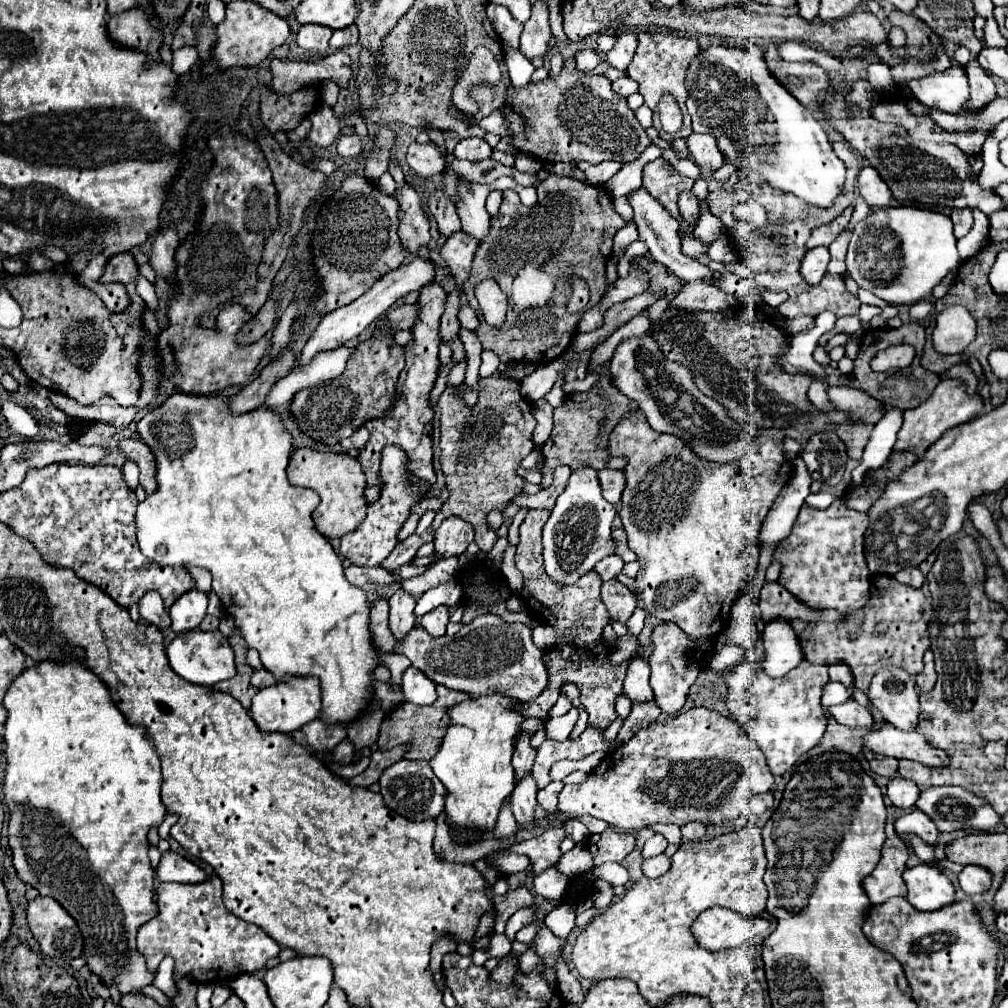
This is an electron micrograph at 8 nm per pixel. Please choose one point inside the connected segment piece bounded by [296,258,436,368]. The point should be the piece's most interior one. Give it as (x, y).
(336, 328)

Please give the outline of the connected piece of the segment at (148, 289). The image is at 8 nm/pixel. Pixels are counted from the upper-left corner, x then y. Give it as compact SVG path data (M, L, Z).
M140 274L136 276L136 292L140 294L140 298L146 302L146 306L156 312L156 294L154 294L154 286Z

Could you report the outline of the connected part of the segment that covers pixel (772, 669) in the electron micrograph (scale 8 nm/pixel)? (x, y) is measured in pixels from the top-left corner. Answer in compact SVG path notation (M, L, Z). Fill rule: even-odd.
M774 618L766 622L762 630L762 640L766 652L762 670L766 670L766 674L780 678L790 672L790 668L802 662L802 648L798 646L798 636L788 620Z

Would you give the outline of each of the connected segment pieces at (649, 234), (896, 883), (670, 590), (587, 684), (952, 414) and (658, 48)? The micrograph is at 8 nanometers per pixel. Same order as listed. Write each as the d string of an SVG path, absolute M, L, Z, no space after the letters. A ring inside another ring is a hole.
M642 188L632 190L628 194L628 202L634 208L634 222L638 226L640 240L648 246L648 250L650 250L650 254L652 254L652 258L656 262L662 262L664 266L668 266L668 270L678 274L678 278L682 278L684 282L700 280L700 278L710 276L710 268L708 266L704 266L698 260L692 260L692 258L682 254L680 244L678 244L678 238L680 238L678 236L678 220L670 218L670 214L666 214L666 210L654 198L650 198L650 194L646 190L642 190Z
M886 824L886 842L882 846L882 858L874 872L864 878L864 892L872 904L882 904L892 896L906 896L906 884L902 872L908 862L908 848L898 838L894 826Z
M640 408L626 414L626 418L614 426L608 452L628 460L624 468L626 488L620 518L628 534L628 546L638 554L640 562L636 594L644 600L644 608L652 616L678 624L694 640L716 636L724 630L736 594L746 586L758 564L758 530L762 518L792 478L792 464L784 454L784 438L784 430L760 428L742 460L716 464L696 456L678 436L652 430Z
M530 510L526 520L520 526L520 542L518 542L518 550L516 550L516 564L518 570L524 576L524 588L522 588L522 598L528 606L528 610L538 616L544 624L554 626L560 634L562 640L560 644L546 652L544 660L548 660L548 678L550 684L546 686L546 690L526 702L520 704L520 712L530 718L548 718L548 712L552 710L552 706L556 704L558 696L560 696L560 682L574 682L580 690L582 690L582 704L586 706L588 714L590 714L590 724L608 728L612 724L612 720L616 718L616 710L614 710L614 700L616 696L622 692L622 682L624 682L624 674L626 672L618 672L620 666L610 662L610 648L604 646L602 642L602 628L604 624L608 624L608 610L600 598L600 584L602 580L598 578L598 574L592 570L590 574L582 576L582 580L576 582L576 586L554 586L554 582L550 582L550 578L544 574L544 566L542 566L542 526L546 524L550 512L548 510Z
M946 380L946 382L940 382L934 390L934 394L924 402L920 404L918 408L914 410L904 410L904 424L902 424L902 430L898 432L898 440L894 444L894 450L892 454L898 454L898 452L910 452L918 458L922 458L922 454L936 442L944 436L944 432L964 424L966 420L972 420L980 414L982 410L982 400L980 396L966 396L964 392L964 386L962 382L958 380Z
M640 32L638 34L638 48L636 54L628 66L628 76L632 80L636 80L640 84L638 92L644 96L644 104L654 112L654 128L660 132L660 138L664 140L676 140L676 138L688 138L692 134L692 126L690 126L690 116L686 112L686 98L688 98L688 90L684 86L686 82L686 72L688 66L692 64L692 58L700 52L696 38L680 38L676 34L660 34L660 32ZM664 94L672 94L682 110L684 116L684 124L680 128L680 132L676 134L668 134L662 130L660 126L660 118L658 118L658 102Z

